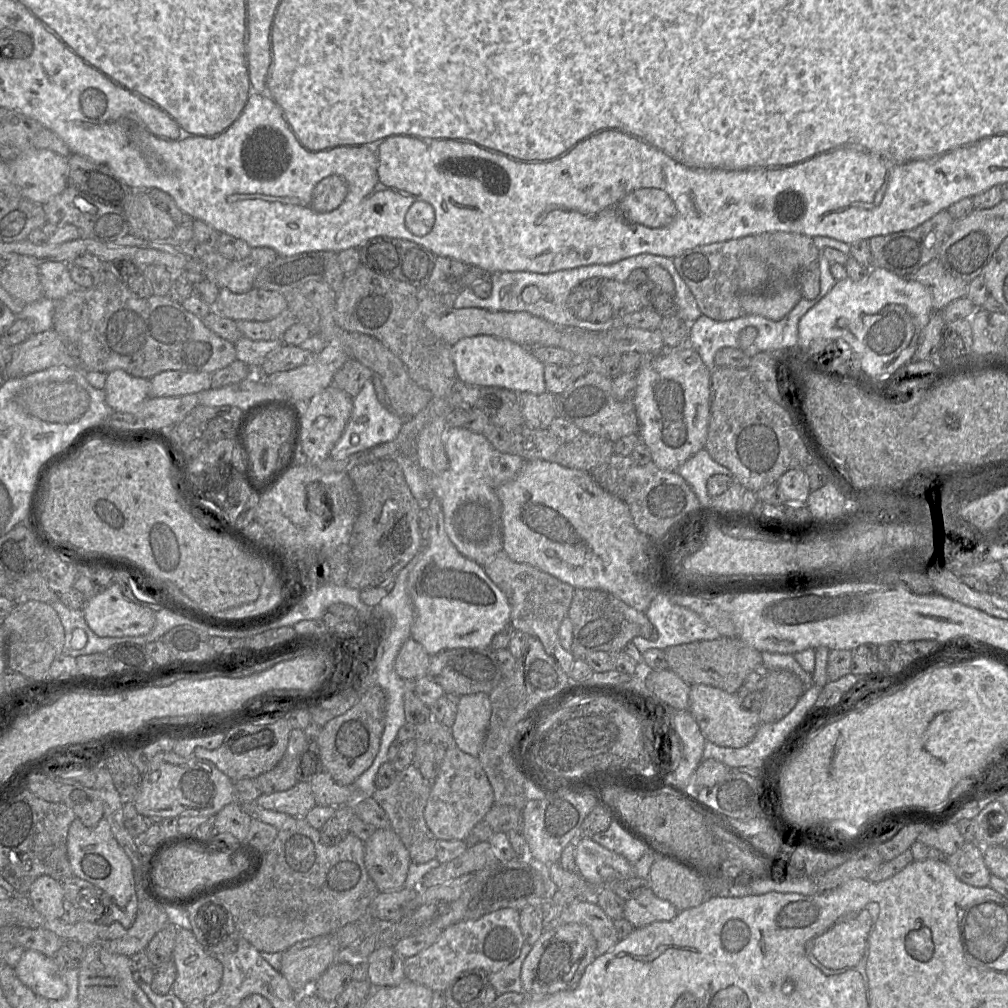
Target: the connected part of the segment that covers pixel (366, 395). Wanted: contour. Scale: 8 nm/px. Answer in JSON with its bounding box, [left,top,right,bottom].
[329,380,403,460]

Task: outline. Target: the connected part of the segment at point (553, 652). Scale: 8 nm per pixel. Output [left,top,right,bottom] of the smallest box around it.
[482,550,576,674]

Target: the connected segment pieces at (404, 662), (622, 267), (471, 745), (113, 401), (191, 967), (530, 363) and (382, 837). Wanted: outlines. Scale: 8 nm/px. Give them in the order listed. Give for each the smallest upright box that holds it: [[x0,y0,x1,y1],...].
[[395,637,430,680],[454,254,702,331],[450,692,490,757],[104,369,150,412],[171,930,223,1004],[451,335,546,393],[364,828,410,892]]

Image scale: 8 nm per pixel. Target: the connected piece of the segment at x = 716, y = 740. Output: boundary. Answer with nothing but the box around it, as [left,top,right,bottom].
[688,684,763,747]

